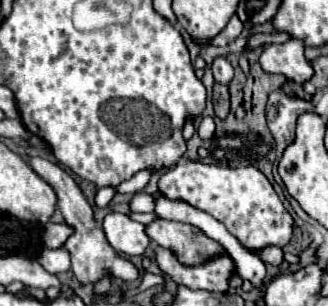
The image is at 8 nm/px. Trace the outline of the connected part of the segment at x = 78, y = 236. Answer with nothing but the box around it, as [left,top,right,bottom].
[26,157,140,283]

